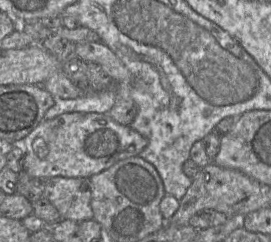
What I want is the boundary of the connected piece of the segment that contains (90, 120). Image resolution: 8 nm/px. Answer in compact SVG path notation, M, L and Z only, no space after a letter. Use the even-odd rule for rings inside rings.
M64 113L51 120L43 120L21 142L24 149L23 171L31 177L47 180L53 177L90 178L115 163L138 156L149 140L140 133L114 121L107 113Z

